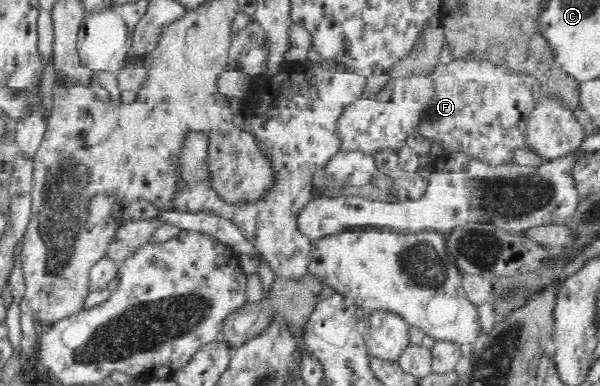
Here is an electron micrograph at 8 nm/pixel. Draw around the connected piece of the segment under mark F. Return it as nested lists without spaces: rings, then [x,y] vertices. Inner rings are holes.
[[[469,54],[467,57],[456,57],[448,65],[439,63],[432,69],[432,73],[426,75],[390,78],[372,99],[362,97],[356,103],[350,103],[340,115],[337,125],[337,133],[340,135],[339,151],[372,155],[378,150],[400,149],[400,143],[404,145],[408,133],[418,133],[428,137],[430,142],[440,143],[444,155],[462,154],[492,166],[514,164],[514,151],[520,147],[529,147],[527,118],[541,95],[540,77],[526,67],[510,67],[490,62],[486,57],[473,57]],[[400,122],[408,125],[414,122],[416,127],[400,129]]]

